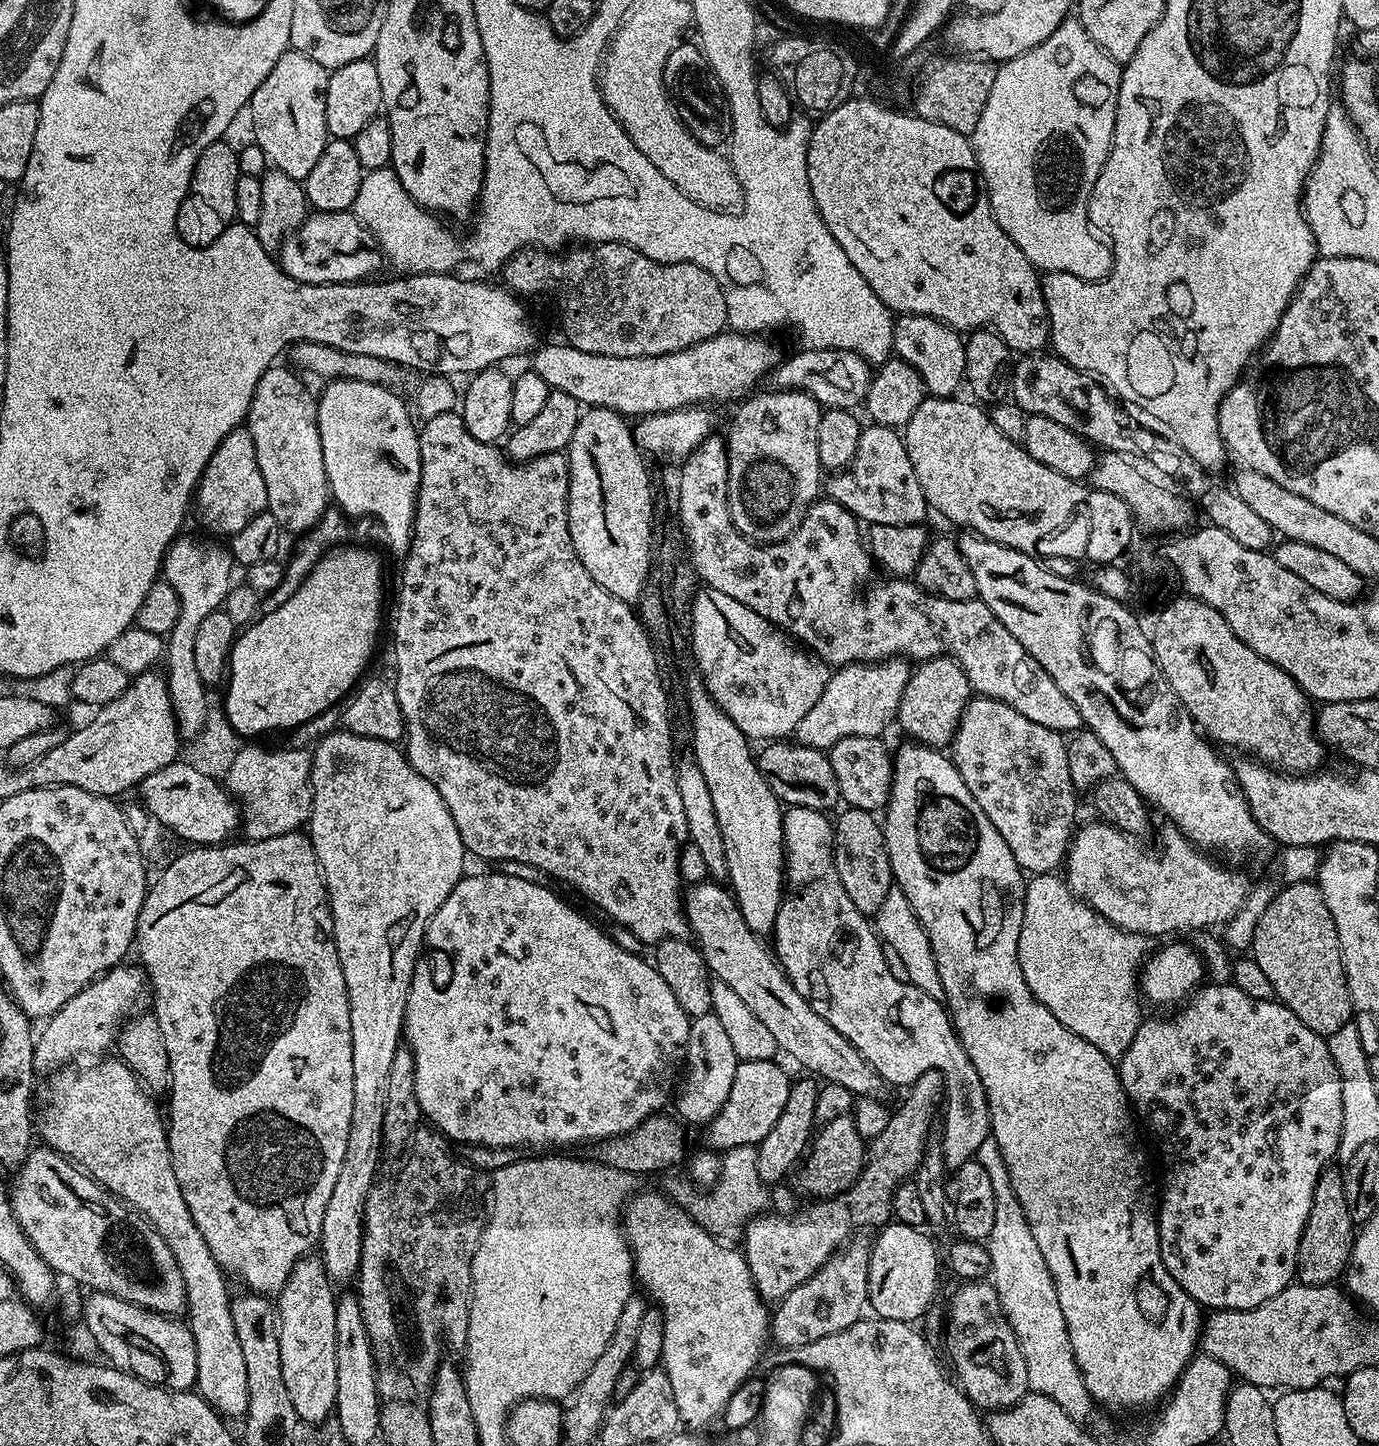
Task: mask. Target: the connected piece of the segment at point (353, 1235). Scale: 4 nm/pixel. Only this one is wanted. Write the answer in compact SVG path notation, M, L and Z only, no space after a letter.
M347 730L332 732L320 740L320 745L312 752L312 816L307 822L306 832L314 846L316 860L320 864L320 873L324 876L324 884L328 887L328 905L332 908L332 929L334 942L338 946L338 962L342 962L342 978L346 978L346 990L350 1002L350 1042L354 1054L354 1111L350 1113L350 1138L346 1138L346 1158L342 1158L342 1170L338 1173L338 1182L334 1182L334 1191L330 1194L330 1202L326 1206L326 1214L322 1214L322 1230L318 1241L318 1255L324 1261L328 1279L333 1282L348 1280L360 1271L362 1258L362 1238L364 1237L364 1207L368 1196L372 1193L376 1180L376 1167L380 1164L382 1153L382 1122L386 1112L386 1082L390 1078L390 1066L394 1062L394 1054L402 1046L404 1032L404 1015L406 1014L406 998L410 994L412 975L416 969L416 961L424 948L424 929L428 920L446 902L450 890L465 875L464 856L466 849L458 834L458 826L454 826L454 818L450 818L450 810L446 802L442 802L442 794L414 766L410 766L407 755L400 752L390 740L379 740L362 734L354 734Z

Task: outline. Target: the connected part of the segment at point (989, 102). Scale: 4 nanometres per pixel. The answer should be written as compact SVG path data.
M1069 18L1063 20L1038 46L1026 50L1026 54L1018 54L1018 58L1003 61L997 67L994 86L990 86L990 98L986 98L986 106L982 110L982 118L978 118L978 126L971 134L972 149L976 151L976 156L996 156L996 204L1004 206L992 212L1004 212L1004 225L1002 230L1012 228L1009 237L1016 241L1016 245L1024 249L1026 258L1041 273L1065 272L1074 274L1083 280L1105 280L1112 273L1112 249L1092 227L1088 220L1088 199L1092 193L1094 182L1098 182L1098 174L1106 162L1106 158L1112 149L1112 139L1116 129L1116 107L1118 106L1118 86L1120 85L1121 65L1109 56L1086 34L1086 30L1080 24L1079 19Z

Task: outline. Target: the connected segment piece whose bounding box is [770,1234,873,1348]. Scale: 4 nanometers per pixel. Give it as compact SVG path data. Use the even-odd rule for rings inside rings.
M864 1234L853 1235L815 1274L806 1278L806 1282L794 1286L794 1290L779 1301L771 1313L771 1339L777 1340L776 1344L781 1348L805 1346L818 1338L826 1338L826 1334L838 1334L838 1330L846 1330L861 1320L869 1307L868 1275L872 1247Z

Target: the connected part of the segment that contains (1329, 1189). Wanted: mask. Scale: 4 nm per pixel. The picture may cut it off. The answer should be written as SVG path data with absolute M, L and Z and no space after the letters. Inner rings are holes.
M1329 1166L1318 1178L1318 1186L1314 1188L1314 1202L1310 1206L1310 1218L1306 1218L1306 1226L1302 1234L1302 1242L1298 1246L1296 1259L1296 1276L1302 1284L1336 1284L1343 1277L1348 1259L1352 1253L1354 1239L1354 1221L1350 1218L1350 1206L1346 1198L1343 1171L1336 1166Z

